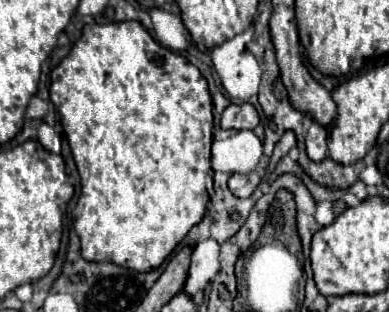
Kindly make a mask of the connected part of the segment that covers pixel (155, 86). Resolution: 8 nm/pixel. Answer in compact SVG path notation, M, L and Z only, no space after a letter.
M137 20L127 22L113 22L113 24L87 24L83 28L81 38L71 48L71 52L61 60L61 64L51 72L51 102L55 104L63 132L67 136L67 142L71 146L79 176L81 176L81 196L75 206L75 230L81 240L81 254L85 260L91 262L113 262L119 266L127 266L137 272L149 272L161 266L161 262L175 250L175 246L185 238L185 234L203 218L209 194L207 194L207 174L211 170L211 142L213 142L213 102L211 94L207 90L207 80L201 76L201 72L191 66L187 58L181 54L161 46L157 40L151 38L151 34L145 30L145 26Z

